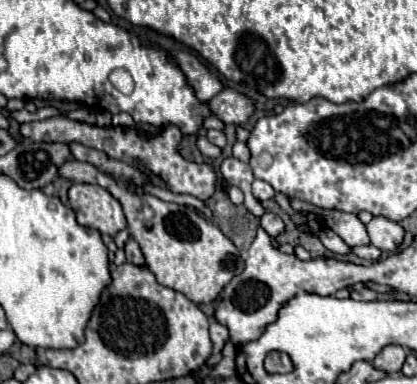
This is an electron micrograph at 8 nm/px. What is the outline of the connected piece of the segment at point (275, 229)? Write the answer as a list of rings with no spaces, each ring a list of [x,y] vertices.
[[[265,213],[263,219],[261,219],[261,225],[263,225],[263,229],[265,229],[271,237],[277,237],[277,235],[285,233],[285,223],[283,223],[281,217],[277,217],[275,213]]]

